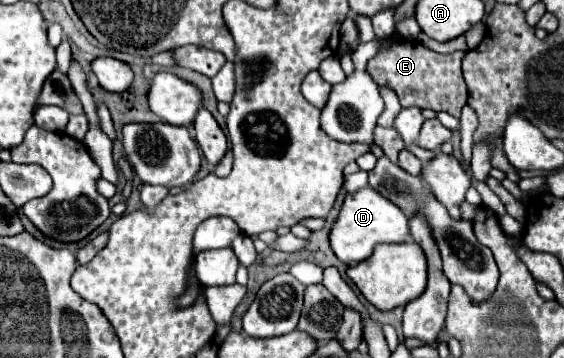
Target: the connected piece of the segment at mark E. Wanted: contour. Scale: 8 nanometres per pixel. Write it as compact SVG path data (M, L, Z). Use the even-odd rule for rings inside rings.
M412 39L388 41L388 45L382 47L368 61L368 73L378 85L384 85L396 91L402 107L432 109L436 113L446 111L452 117L460 117L460 111L468 99L468 91L466 91L462 69L460 69L462 57L464 57L462 51L456 51L450 55L434 53L426 49L422 43L412 41Z

